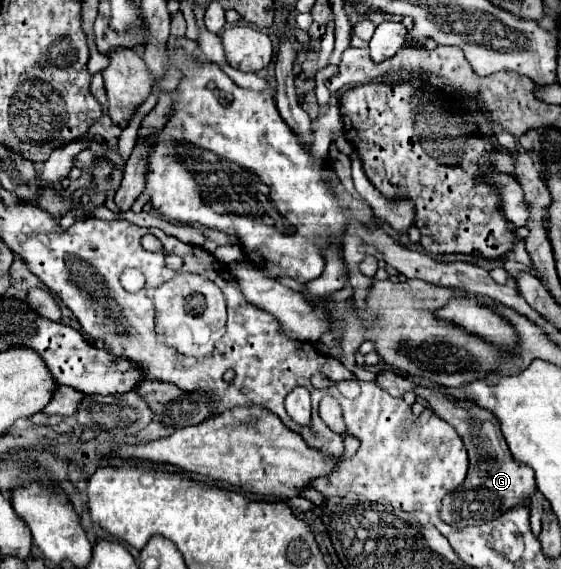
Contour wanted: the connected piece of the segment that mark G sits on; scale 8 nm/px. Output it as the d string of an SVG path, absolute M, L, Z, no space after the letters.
M380 371L376 385L394 397L402 397L406 391L414 391L418 397L426 399L428 405L436 411L436 415L440 415L446 423L450 423L456 429L456 433L462 437L470 457L470 469L468 469L466 481L458 489L454 489L450 495L446 495L442 501L440 513L446 523L452 523L454 527L462 529L466 525L492 521L516 505L524 505L524 507L532 505L532 495L538 493L538 487L534 483L534 471L512 459L510 449L506 447L506 441L500 433L498 419L492 413L488 413L486 409L474 407L474 403L468 403L462 399L452 401L440 391L416 387L412 381L402 379L402 375L394 371Z

